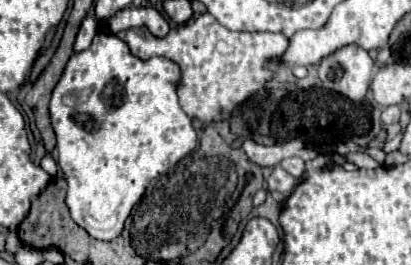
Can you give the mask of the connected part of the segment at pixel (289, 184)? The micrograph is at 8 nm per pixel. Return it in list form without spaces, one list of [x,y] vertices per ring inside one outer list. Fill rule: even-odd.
[[[275,166],[273,172],[271,172],[271,176],[269,176],[269,180],[267,180],[267,186],[269,186],[271,192],[277,190],[277,192],[281,192],[285,196],[293,192],[295,184],[297,184],[297,180],[289,172],[285,172],[281,166]]]

